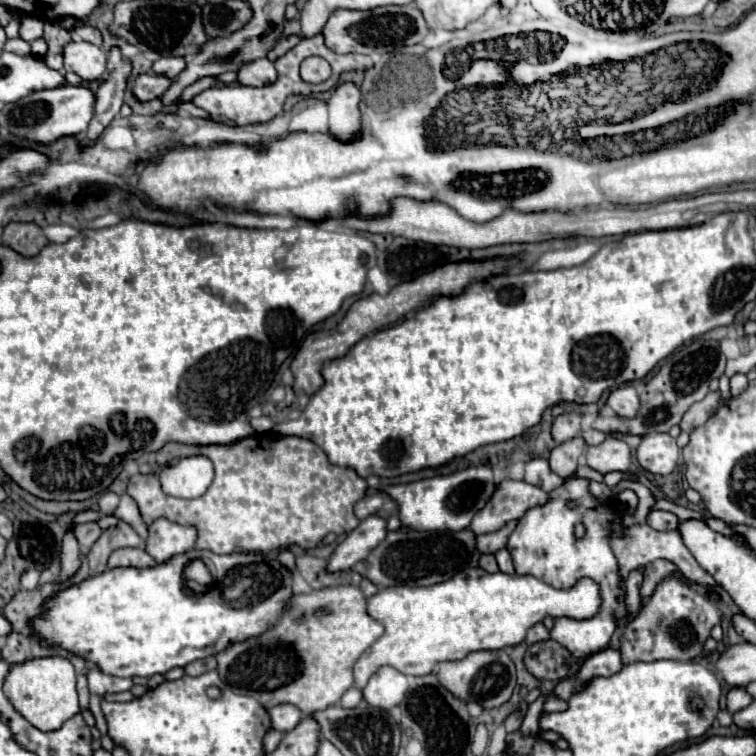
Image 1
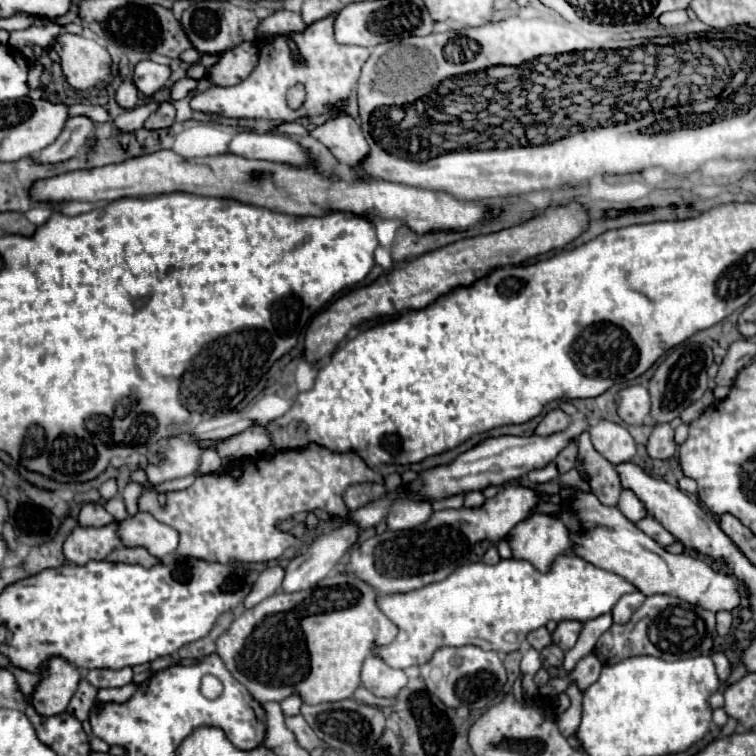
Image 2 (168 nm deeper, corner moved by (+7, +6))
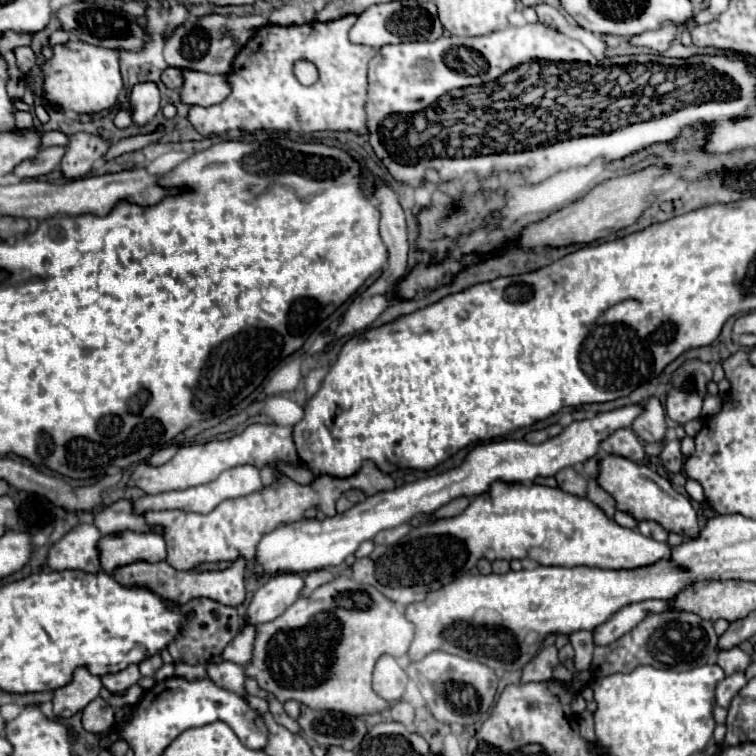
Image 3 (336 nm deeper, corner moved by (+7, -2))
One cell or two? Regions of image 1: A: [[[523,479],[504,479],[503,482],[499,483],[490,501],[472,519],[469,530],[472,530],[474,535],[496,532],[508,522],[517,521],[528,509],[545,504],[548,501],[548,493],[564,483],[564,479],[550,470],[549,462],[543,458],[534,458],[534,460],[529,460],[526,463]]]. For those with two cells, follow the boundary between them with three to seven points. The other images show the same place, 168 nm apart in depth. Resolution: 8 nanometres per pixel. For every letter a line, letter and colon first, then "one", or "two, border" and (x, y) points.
A: two, border (522, 481), (537, 485), (547, 493)

